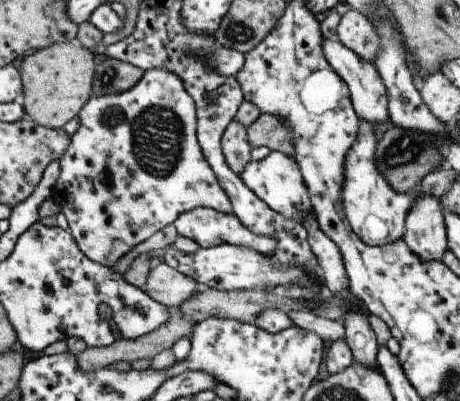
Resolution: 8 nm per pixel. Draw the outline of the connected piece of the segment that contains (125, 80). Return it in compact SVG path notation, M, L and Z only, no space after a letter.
M103 56L96 63L96 73L93 81L93 95L110 95L124 93L133 88L144 70L131 63Z

